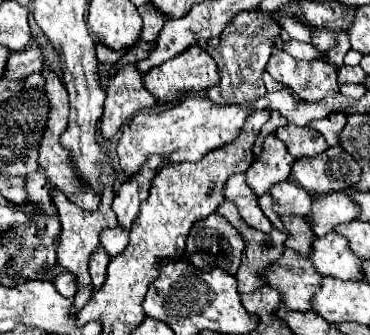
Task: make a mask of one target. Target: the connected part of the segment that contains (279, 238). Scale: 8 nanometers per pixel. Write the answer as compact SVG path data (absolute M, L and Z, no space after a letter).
M223 200L217 212L225 216L243 234L247 242L243 264L235 276L239 282L239 292L247 294L257 288L263 288L265 282L261 280L261 274L277 256L281 256L281 250L285 250L285 234L279 232L277 228L273 228L271 234L253 230L249 224L245 224L245 220L241 220L237 206L229 200Z

